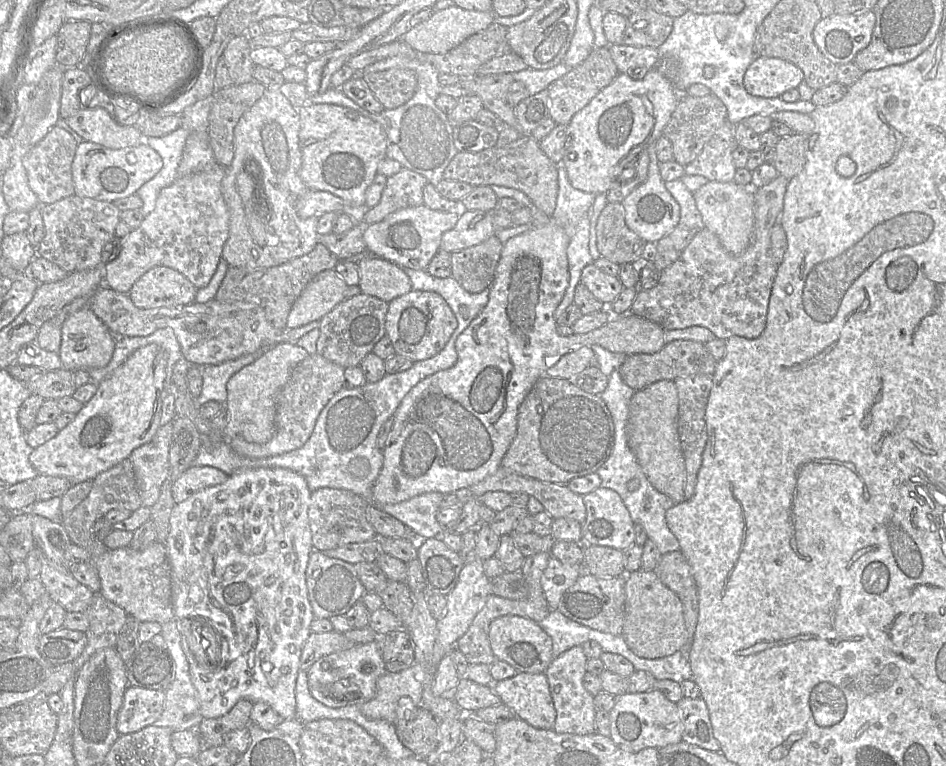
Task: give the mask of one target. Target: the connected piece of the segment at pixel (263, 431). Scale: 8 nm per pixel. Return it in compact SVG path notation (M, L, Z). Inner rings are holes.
M282 342L231 376L226 385L228 423L223 431L223 440L240 436L251 443L268 442L275 432L276 396L287 382L292 369L308 355L297 344Z

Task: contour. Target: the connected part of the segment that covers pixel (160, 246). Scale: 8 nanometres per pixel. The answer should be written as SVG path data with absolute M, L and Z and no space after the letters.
M215 164L209 170L177 177L169 186L163 188L153 211L144 217L139 227L132 229L124 238L120 238L119 255L104 264L107 286L116 292L128 293L132 285L155 266L175 269L197 289L207 286L222 258L222 248L229 235L229 214L221 191L225 171L225 167Z

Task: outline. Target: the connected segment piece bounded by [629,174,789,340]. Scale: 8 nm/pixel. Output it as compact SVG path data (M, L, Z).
M778 175L768 184L754 190L754 226L748 247L740 255L727 252L718 237L703 227L680 253L678 259L661 271L655 287L638 290L629 313L652 321L664 330L701 326L709 329L716 338L727 340L731 336L747 339L759 337L766 325L766 316L773 282L778 265L771 254L771 231L778 222L784 202L788 179Z

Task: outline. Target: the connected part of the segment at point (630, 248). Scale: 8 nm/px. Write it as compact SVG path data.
M608 203L603 208L596 224L596 240L600 255L618 265L641 258L646 244L626 225L622 203Z

